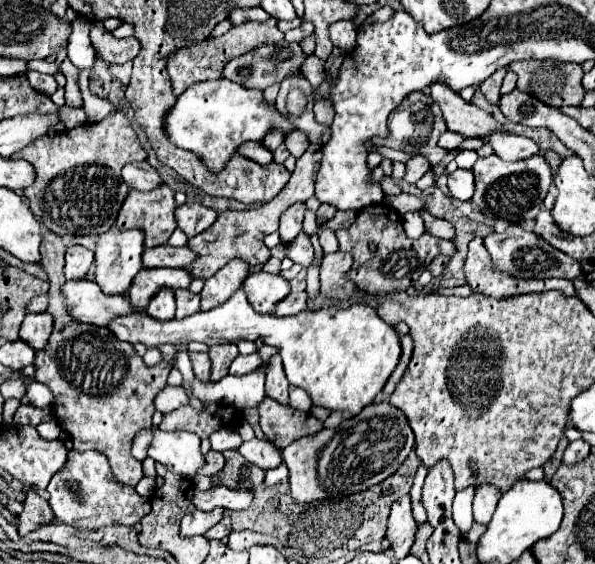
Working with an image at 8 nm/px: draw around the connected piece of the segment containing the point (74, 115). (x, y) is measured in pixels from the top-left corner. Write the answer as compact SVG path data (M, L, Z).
M64 105L61 107L59 120L63 123L66 129L73 129L86 122L86 114L82 108L76 109Z

